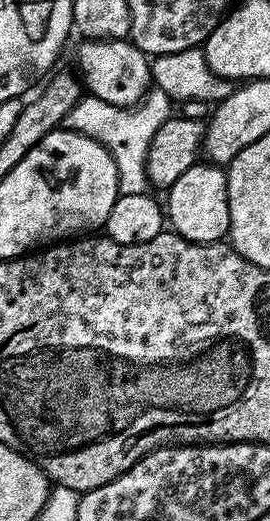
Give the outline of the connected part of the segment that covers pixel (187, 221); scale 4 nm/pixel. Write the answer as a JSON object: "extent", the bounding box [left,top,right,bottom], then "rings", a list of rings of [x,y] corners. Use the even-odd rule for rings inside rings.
{"extent":[165,161,229,243],"rings":[[[210,161],[194,163],[171,187],[166,188],[165,219],[170,230],[194,243],[217,243],[229,235],[227,172]]]}

